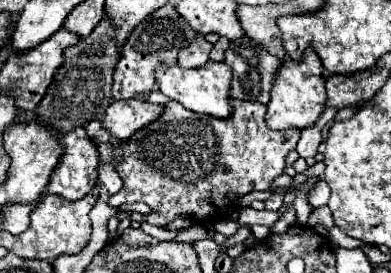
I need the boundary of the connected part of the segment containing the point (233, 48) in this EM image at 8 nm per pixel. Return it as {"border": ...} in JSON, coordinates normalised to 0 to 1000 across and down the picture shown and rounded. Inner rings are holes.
{"border":[[[639,139],[588,154],[578,183],[578,234],[593,249],[593,352],[685,381],[706,256],[721,242],[716,212],[701,212],[675,168]]]}

